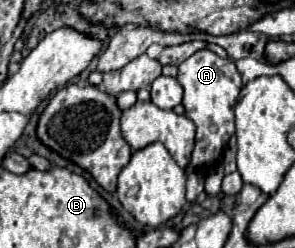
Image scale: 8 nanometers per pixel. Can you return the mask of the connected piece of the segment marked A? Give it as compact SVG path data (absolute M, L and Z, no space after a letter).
M200 49L184 63L180 63L176 79L184 87L182 105L186 107L186 117L196 125L196 145L186 171L214 169L216 161L228 145L230 135L234 135L234 105L242 89L240 73L230 59L222 59L210 49Z

